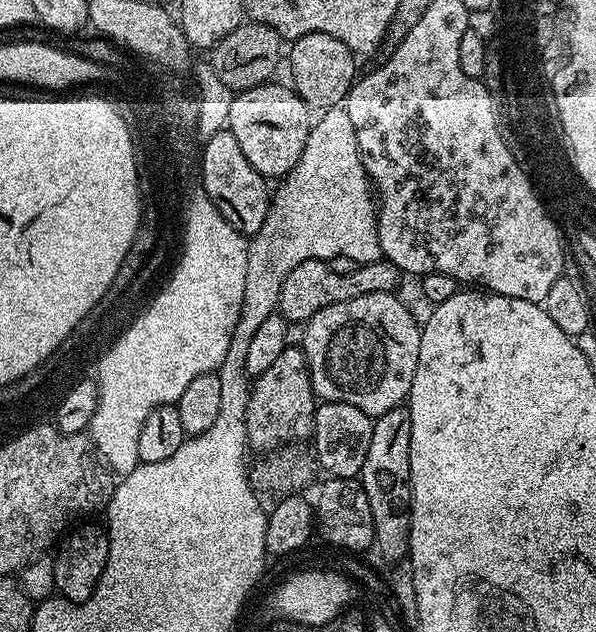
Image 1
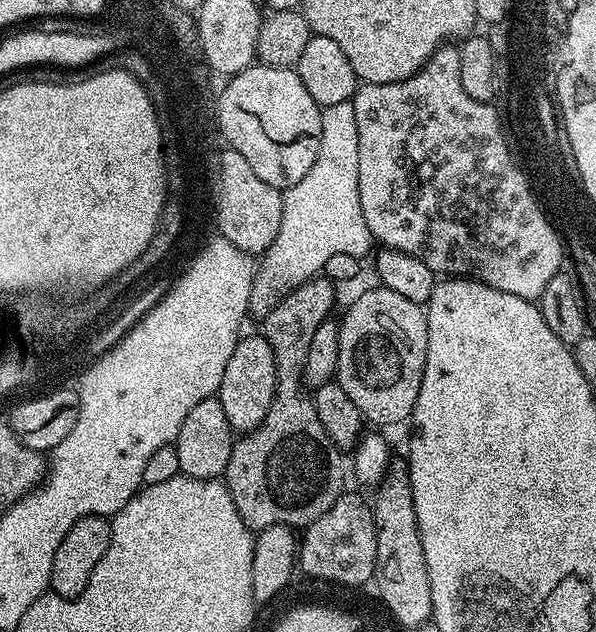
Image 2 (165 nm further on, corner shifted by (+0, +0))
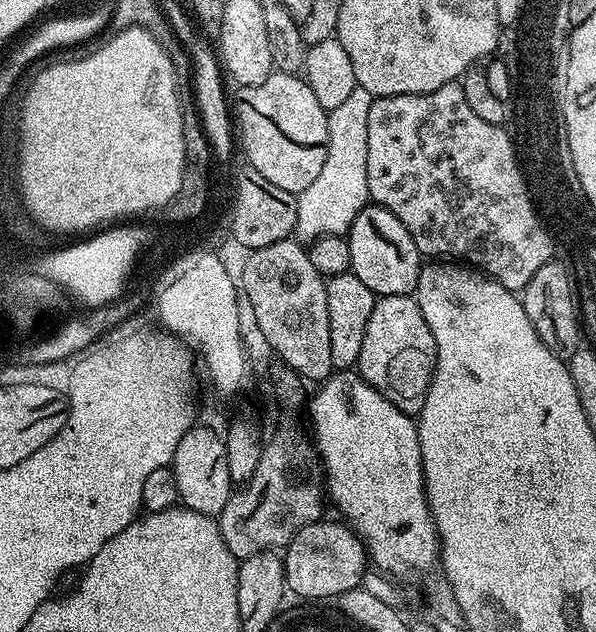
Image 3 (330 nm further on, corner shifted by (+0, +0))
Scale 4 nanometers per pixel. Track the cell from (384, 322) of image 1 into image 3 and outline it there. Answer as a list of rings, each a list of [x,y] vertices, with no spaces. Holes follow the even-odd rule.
[[[415,295],[379,297],[370,310],[362,350],[358,350],[355,371],[378,394],[382,394],[398,410],[415,417],[426,402],[432,375],[436,372],[436,343]]]

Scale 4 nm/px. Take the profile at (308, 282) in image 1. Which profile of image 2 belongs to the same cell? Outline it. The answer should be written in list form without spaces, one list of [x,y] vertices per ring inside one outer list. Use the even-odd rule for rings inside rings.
[[[313,278],[308,280],[305,284],[299,284],[291,292],[285,294],[279,302],[274,306],[274,310],[270,310],[268,316],[263,317],[262,334],[270,342],[270,346],[274,350],[274,362],[276,363],[276,393],[274,394],[274,402],[270,406],[270,410],[266,414],[266,418],[261,424],[254,429],[254,431],[241,435],[239,439],[233,443],[232,453],[230,454],[230,462],[226,466],[223,474],[223,481],[228,486],[228,493],[234,502],[234,506],[238,510],[238,514],[242,518],[242,522],[249,528],[249,530],[259,530],[262,528],[269,528],[270,526],[278,526],[279,524],[286,525],[287,528],[293,530],[303,530],[309,524],[314,523],[318,518],[322,518],[322,514],[326,514],[326,510],[330,510],[330,506],[334,506],[334,502],[338,502],[338,498],[346,490],[344,484],[344,460],[341,449],[336,447],[334,442],[330,442],[330,438],[326,434],[326,430],[322,430],[322,422],[318,422],[318,410],[314,406],[312,396],[309,389],[304,383],[304,371],[306,370],[306,362],[308,355],[312,349],[314,342],[314,334],[318,325],[325,323],[329,319],[328,316],[332,312],[332,307],[336,304],[336,290],[337,285],[327,278]]]

